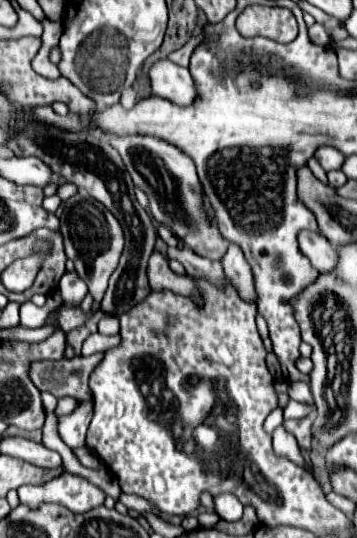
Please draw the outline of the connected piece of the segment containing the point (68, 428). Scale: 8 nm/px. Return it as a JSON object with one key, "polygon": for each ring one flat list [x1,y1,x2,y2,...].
{"polygon":[[91,402,79,404,77,410,69,416,61,416,59,418,59,434,61,434,63,442,71,448,83,448,91,418,93,418,93,404]]}

